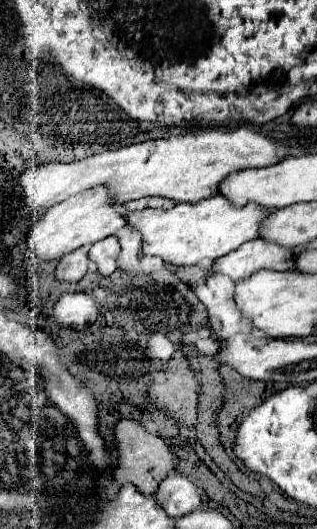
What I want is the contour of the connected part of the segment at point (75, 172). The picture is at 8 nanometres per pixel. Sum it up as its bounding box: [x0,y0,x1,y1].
[20,127,284,215]

